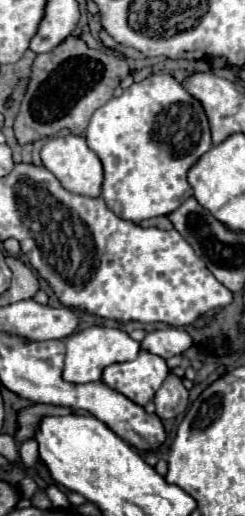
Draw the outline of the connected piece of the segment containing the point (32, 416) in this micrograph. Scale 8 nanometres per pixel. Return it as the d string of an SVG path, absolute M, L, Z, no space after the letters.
M34 405L34 407L26 407L20 411L18 415L18 435L16 439L24 441L24 439L32 439L36 429L38 429L38 423L44 415L66 415L70 413L72 409L70 407L54 407L54 405Z

